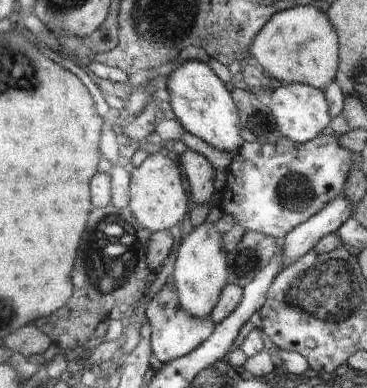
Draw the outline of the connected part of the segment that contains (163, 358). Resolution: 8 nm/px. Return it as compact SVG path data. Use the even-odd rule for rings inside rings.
M172 280L154 296L147 317L153 327L153 352L162 365L170 365L174 360L197 351L216 330L216 324L209 316L204 319L193 318L181 308L178 290Z

